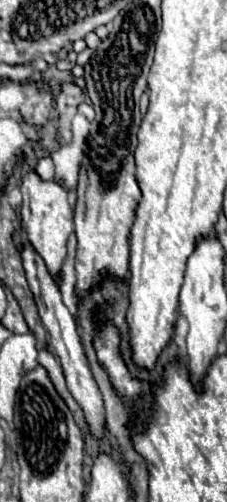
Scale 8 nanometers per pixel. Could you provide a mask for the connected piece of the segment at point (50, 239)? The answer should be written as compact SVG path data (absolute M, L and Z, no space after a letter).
M29 170L21 180L21 194L23 194L23 204L21 204L23 234L41 254L55 282L61 284L59 274L67 256L67 238L73 232L73 210L69 208L67 192L57 182L41 180L41 176L35 170Z

